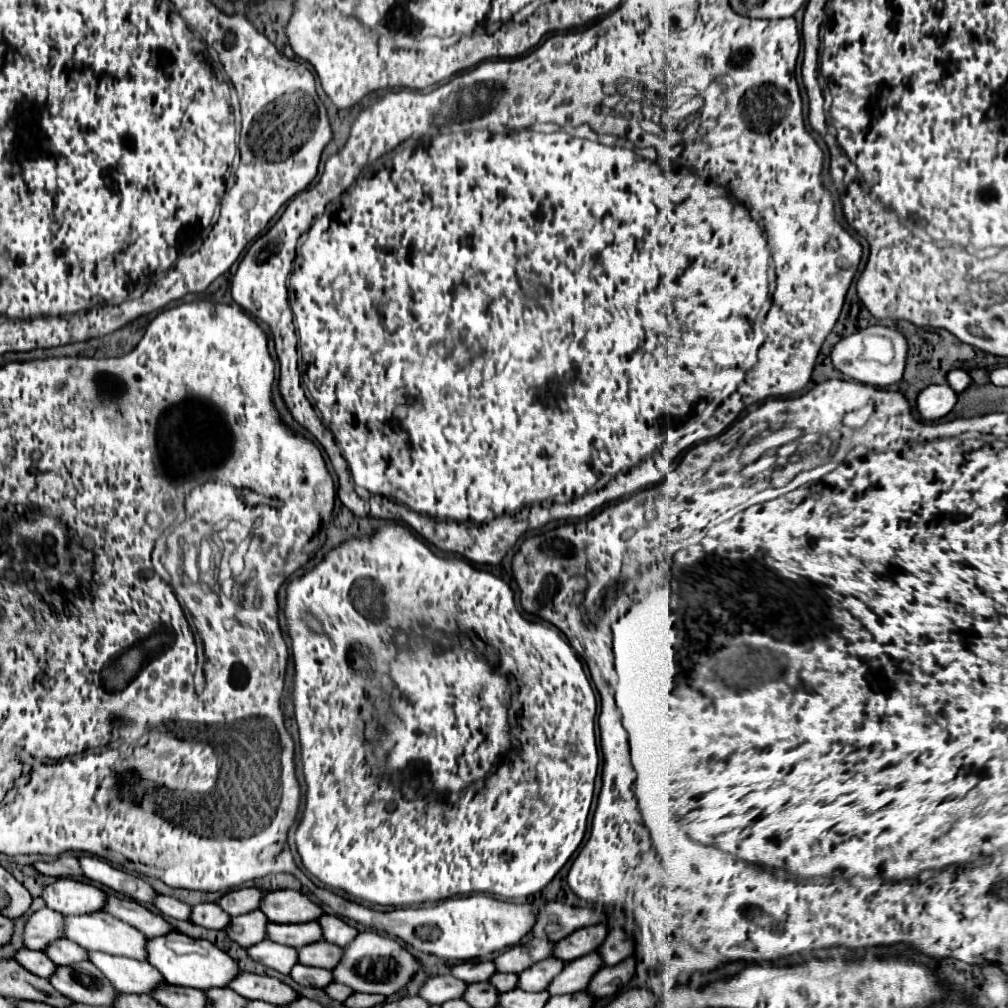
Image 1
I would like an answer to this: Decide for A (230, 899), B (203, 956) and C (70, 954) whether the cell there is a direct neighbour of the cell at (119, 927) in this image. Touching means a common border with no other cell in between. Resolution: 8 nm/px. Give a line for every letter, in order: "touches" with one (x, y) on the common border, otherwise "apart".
A: apart
B: touches (146, 949)
C: touches (76, 943)

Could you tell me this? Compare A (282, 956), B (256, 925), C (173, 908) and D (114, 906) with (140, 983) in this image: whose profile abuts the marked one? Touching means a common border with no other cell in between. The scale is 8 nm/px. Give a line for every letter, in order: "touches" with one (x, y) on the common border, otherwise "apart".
A: apart
B: apart
C: apart
D: apart

